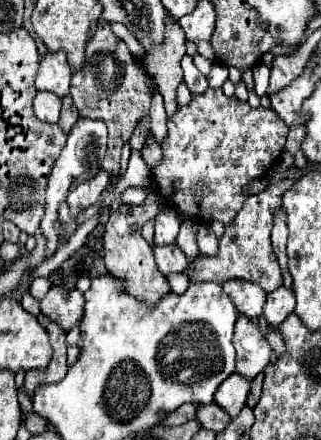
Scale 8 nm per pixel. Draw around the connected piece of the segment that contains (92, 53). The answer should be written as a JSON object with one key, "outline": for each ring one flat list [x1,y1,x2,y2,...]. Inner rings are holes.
{"outline":[[107,22,97,26,97,32,87,46,85,70,73,72,71,98,79,110,79,118,103,120,107,124,109,144,105,158,99,162,99,168,117,174,121,148,131,138,141,114,147,114,151,98,149,88,145,86,145,78,141,78,141,70,137,70,137,64,133,62,133,54,119,38,113,36]]}

